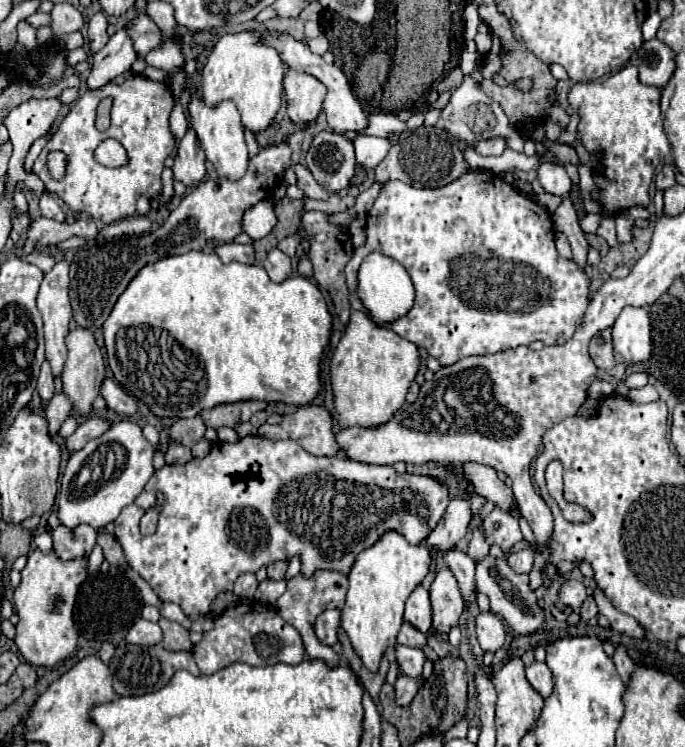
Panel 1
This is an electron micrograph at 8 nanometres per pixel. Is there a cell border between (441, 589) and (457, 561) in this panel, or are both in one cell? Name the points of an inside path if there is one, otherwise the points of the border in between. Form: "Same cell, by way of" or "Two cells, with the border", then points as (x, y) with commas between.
Two cells, with the border (445, 566), (452, 571), (456, 578), (465, 607)

